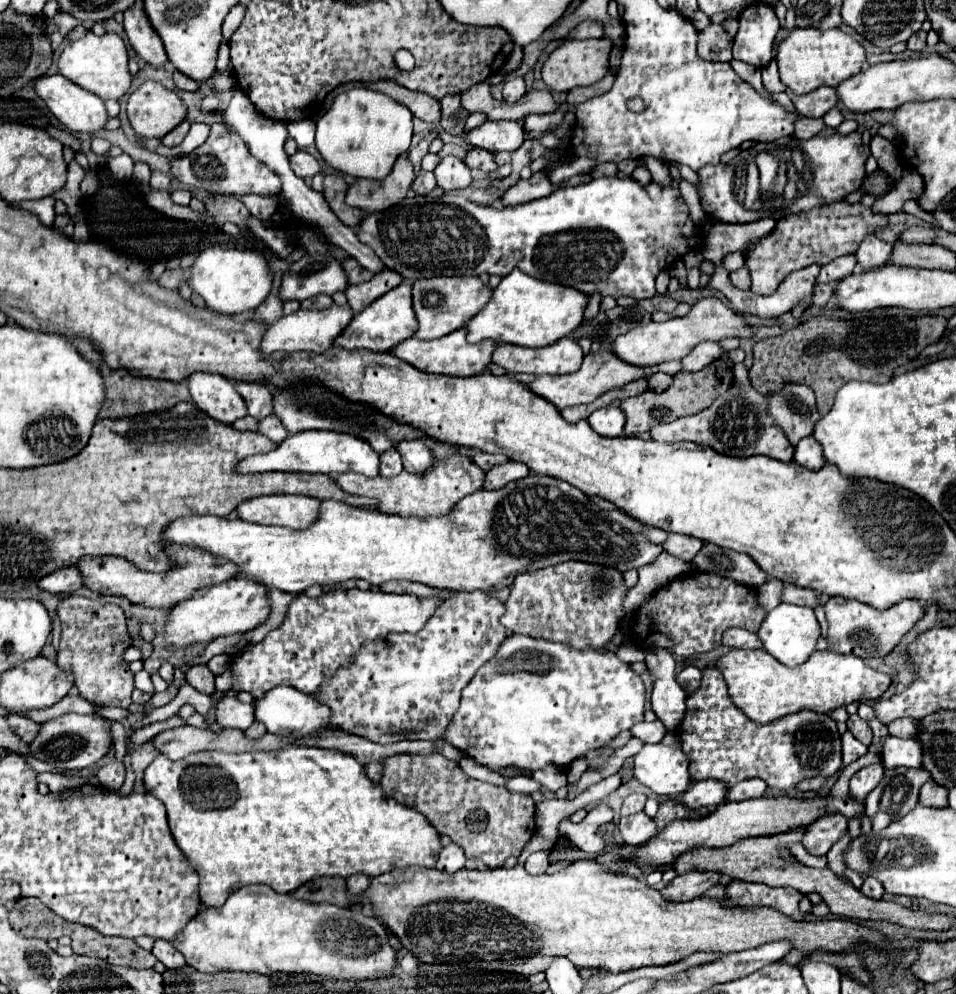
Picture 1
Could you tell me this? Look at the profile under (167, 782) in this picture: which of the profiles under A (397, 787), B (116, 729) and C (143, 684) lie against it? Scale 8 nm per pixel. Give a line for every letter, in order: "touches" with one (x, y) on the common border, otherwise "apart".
A: touches (409, 807)
B: apart
C: apart

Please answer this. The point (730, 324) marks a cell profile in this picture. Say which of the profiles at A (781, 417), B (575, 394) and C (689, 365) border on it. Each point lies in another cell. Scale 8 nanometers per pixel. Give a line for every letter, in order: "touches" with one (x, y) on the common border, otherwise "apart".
A: apart
B: touches (629, 363)
C: touches (695, 345)

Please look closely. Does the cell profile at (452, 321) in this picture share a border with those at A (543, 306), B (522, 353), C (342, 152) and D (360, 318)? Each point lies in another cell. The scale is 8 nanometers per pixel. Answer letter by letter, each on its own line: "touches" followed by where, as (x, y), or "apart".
A: touches (479, 309)
B: apart
C: apart
D: touches (413, 310)

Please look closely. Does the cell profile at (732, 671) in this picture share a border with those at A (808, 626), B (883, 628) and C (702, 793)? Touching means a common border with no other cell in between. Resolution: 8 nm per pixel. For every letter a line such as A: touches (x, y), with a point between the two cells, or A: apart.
A: touches (783, 663)
B: touches (847, 653)
C: apart

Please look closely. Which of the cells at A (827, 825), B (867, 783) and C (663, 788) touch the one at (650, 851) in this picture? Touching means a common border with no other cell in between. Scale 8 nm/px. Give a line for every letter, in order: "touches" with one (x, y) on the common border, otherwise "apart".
A: touches (829, 813)
B: touches (856, 800)
C: apart

